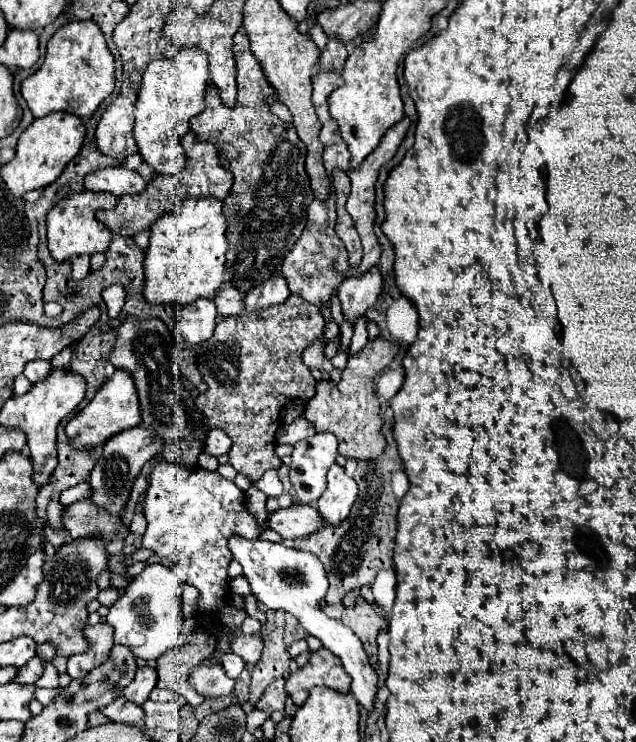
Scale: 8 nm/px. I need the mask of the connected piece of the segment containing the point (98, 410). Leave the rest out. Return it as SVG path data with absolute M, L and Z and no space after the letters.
M114 371L114 375L100 387L94 399L68 421L66 435L78 449L102 447L108 437L136 425L140 425L140 399L136 399L136 385L132 383L132 375L128 375L128 371Z

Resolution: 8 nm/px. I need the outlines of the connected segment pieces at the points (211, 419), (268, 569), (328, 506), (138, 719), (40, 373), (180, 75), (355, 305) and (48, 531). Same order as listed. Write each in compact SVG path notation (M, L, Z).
M290 295L286 303L278 303L272 307L266 307L264 311L242 311L240 315L232 315L228 319L222 319L216 325L216 331L208 343L200 345L198 353L198 369L208 385L208 391L200 393L196 397L196 407L202 411L206 425L220 427L228 433L232 439L230 465L242 475L246 475L250 481L258 481L264 471L278 469L282 465L280 457L274 453L276 443L276 431L280 427L280 409L294 399L308 401L316 395L316 379L312 377L310 369L302 361L302 351L322 335L324 329L324 317L318 307L306 307L304 299L298 295Z
M232 535L228 539L228 549L232 557L242 565L242 575L248 579L252 587L252 595L264 603L268 609L284 609L288 613L294 613L302 627L316 639L322 641L326 649L330 649L334 655L340 657L346 673L352 677L350 691L356 695L360 707L364 709L366 715L374 713L374 701L376 701L376 691L378 691L378 675L374 667L368 663L368 655L356 639L356 633L344 627L344 623L330 619L320 611L320 601L326 595L328 589L328 579L324 573L324 567L320 559L312 553L304 553L300 549L288 549L282 543L272 543L272 541L250 541L250 539L240 539L238 535Z
M334 463L328 471L328 487L324 495L318 499L318 511L328 523L338 525L342 519L348 517L352 503L356 501L356 495L356 481L346 475L342 465Z
M116 697L110 705L100 709L110 721L114 723L132 723L132 725L142 725L144 719L144 711L140 705L128 703L128 699L124 697Z
M34 359L32 363L28 363L28 367L24 367L24 375L32 381L32 383L36 383L36 381L42 381L42 379L46 379L46 375L50 373L50 369L52 369L52 365L50 365L50 361L38 361L38 359Z
M190 47L188 51L178 51L176 57L160 57L154 59L146 71L142 89L136 101L136 123L134 123L134 139L142 159L156 171L174 175L184 163L184 147L182 135L190 129L190 119L204 111L204 89L210 83L208 57L198 47Z
M378 267L368 271L368 275L348 277L338 287L342 311L348 319L356 321L358 315L364 315L368 307L376 303L376 297L382 291L382 275Z
M50 525L44 529L44 537L48 539L48 543L52 543L52 547L54 547L54 549L58 549L60 545L64 545L64 543L66 543L64 533L62 533L62 531L58 531L58 529L52 529Z

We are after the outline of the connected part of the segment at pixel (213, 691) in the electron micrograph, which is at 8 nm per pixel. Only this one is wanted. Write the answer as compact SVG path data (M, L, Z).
M218 661L206 665L200 663L194 667L194 671L188 677L192 689L196 693L200 693L204 699L214 699L214 697L222 697L222 695L230 695L234 691L236 681L228 679L228 675L224 675L224 669Z

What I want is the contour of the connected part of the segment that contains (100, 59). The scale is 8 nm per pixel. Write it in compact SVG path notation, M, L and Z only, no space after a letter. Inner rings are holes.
M72 21L62 25L48 41L42 67L22 81L20 93L34 117L52 111L74 113L88 119L98 105L114 91L114 57L104 43L104 35L94 21Z

